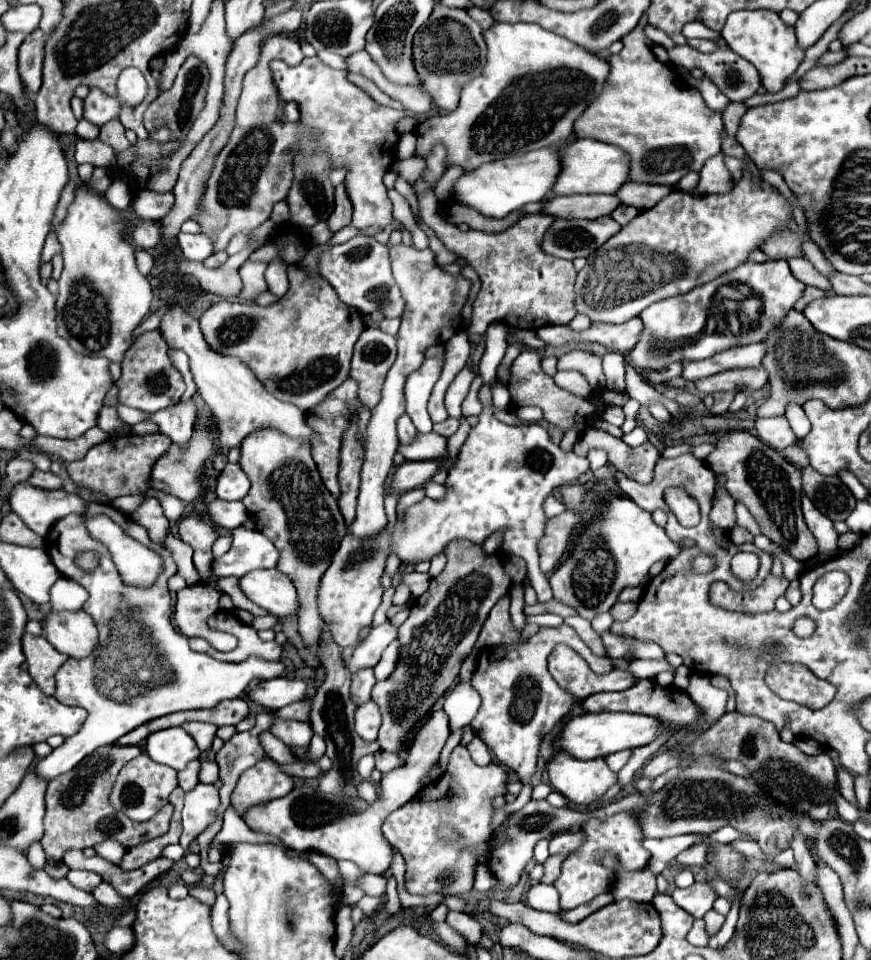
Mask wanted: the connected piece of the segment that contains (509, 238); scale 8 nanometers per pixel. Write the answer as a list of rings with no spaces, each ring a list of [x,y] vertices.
[[[426,192],[418,202],[422,222],[436,232],[436,236],[446,244],[448,250],[466,258],[482,280],[482,288],[472,304],[472,322],[466,328],[466,334],[482,336],[486,332],[486,326],[494,320],[504,322],[512,328],[538,330],[548,324],[568,324],[576,316],[572,302],[576,268],[570,260],[552,258],[538,248],[544,230],[554,220],[552,216],[526,214],[514,226],[498,234],[480,230],[462,232],[432,208],[432,202],[438,202],[434,192]]]

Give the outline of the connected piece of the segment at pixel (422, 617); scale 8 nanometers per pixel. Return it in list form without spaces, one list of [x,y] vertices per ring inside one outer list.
[[[460,540],[460,542],[450,542],[446,546],[444,554],[448,556],[446,568],[442,570],[442,574],[438,574],[436,578],[430,580],[430,588],[420,598],[414,600],[408,620],[398,628],[400,660],[398,660],[396,672],[392,674],[392,678],[388,678],[384,682],[376,682],[376,686],[372,690],[372,700],[380,706],[380,712],[382,712],[382,726],[380,726],[378,742],[380,742],[382,750],[388,750],[388,752],[396,752],[402,746],[404,736],[414,728],[412,724],[420,724],[432,710],[434,702],[458,680],[460,664],[474,648],[474,642],[480,634],[480,628],[482,628],[488,612],[504,594],[508,594],[508,590],[512,586],[512,580],[504,570],[506,558],[500,552],[498,552],[498,556],[486,554],[480,544]]]

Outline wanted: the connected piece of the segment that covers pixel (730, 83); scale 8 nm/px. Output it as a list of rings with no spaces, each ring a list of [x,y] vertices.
[[[722,38],[718,40],[718,44],[720,44],[718,50],[712,52],[712,54],[702,54],[702,52],[690,48],[690,46],[676,46],[676,48],[672,48],[672,50],[668,52],[668,56],[670,56],[672,64],[682,66],[682,68],[686,68],[686,70],[700,68],[700,70],[704,72],[704,76],[712,78],[712,82],[716,82],[718,90],[720,90],[724,96],[728,96],[732,102],[742,102],[744,98],[756,94],[756,90],[760,88],[758,70],[756,70],[746,58],[742,58],[742,56],[738,56],[736,52],[732,52],[730,48],[726,48],[726,44],[724,44]]]

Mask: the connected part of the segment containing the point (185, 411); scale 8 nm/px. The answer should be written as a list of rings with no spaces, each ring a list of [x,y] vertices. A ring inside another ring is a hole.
[[[188,400],[186,404],[174,404],[166,410],[160,410],[160,412],[154,412],[153,414],[147,414],[142,411],[135,411],[128,413],[127,406],[118,403],[118,414],[122,420],[133,426],[141,421],[152,420],[160,426],[160,432],[170,436],[174,442],[186,446],[190,434],[192,434],[192,424],[196,420],[196,412],[198,412],[198,406],[196,406],[196,400]]]

